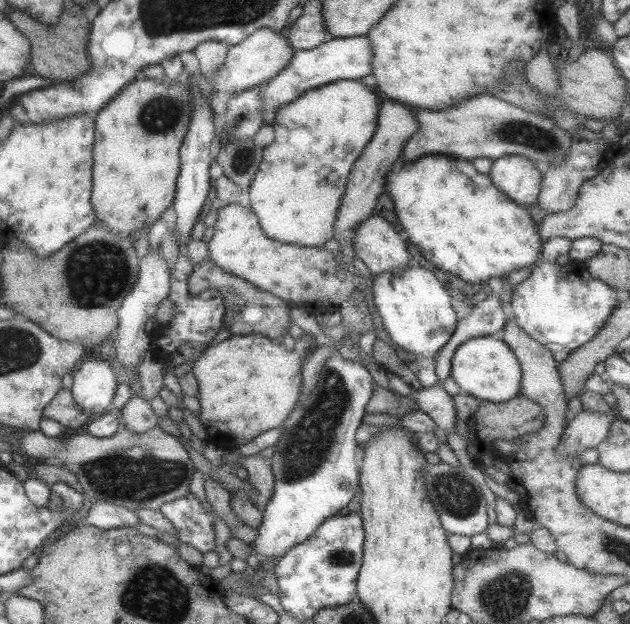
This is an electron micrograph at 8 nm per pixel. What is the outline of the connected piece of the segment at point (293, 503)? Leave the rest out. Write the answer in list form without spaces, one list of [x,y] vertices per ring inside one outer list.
[[[339,350],[325,362],[319,382],[309,396],[299,404],[287,424],[283,424],[281,437],[274,445],[275,453],[270,458],[271,468],[275,474],[275,488],[271,500],[264,509],[261,527],[257,529],[259,535],[253,543],[255,554],[263,564],[264,560],[278,560],[289,550],[294,549],[303,540],[309,539],[315,530],[327,519],[340,514],[348,504],[359,494],[360,473],[355,461],[355,452],[359,444],[355,441],[355,434],[361,419],[365,416],[365,406],[373,396],[373,377],[365,364],[344,358]]]

